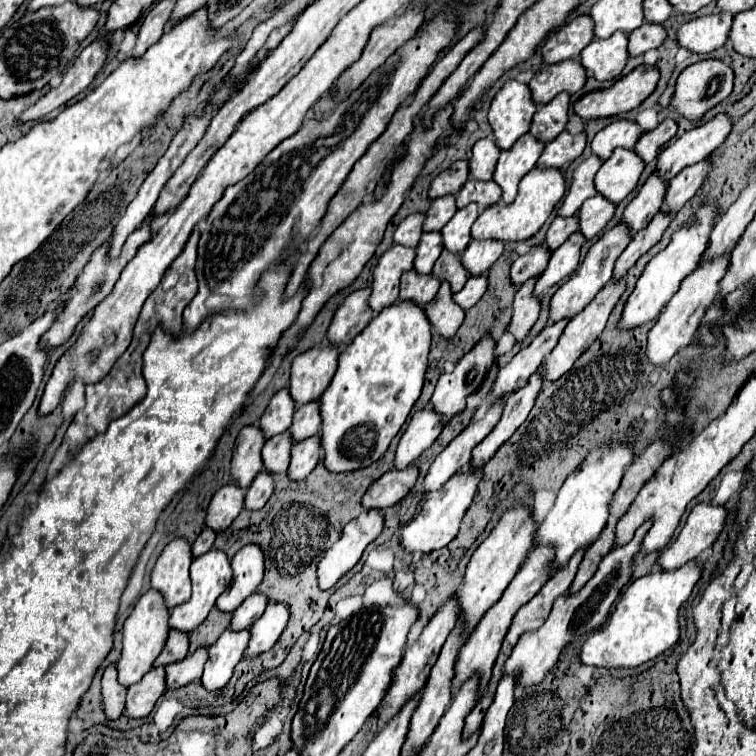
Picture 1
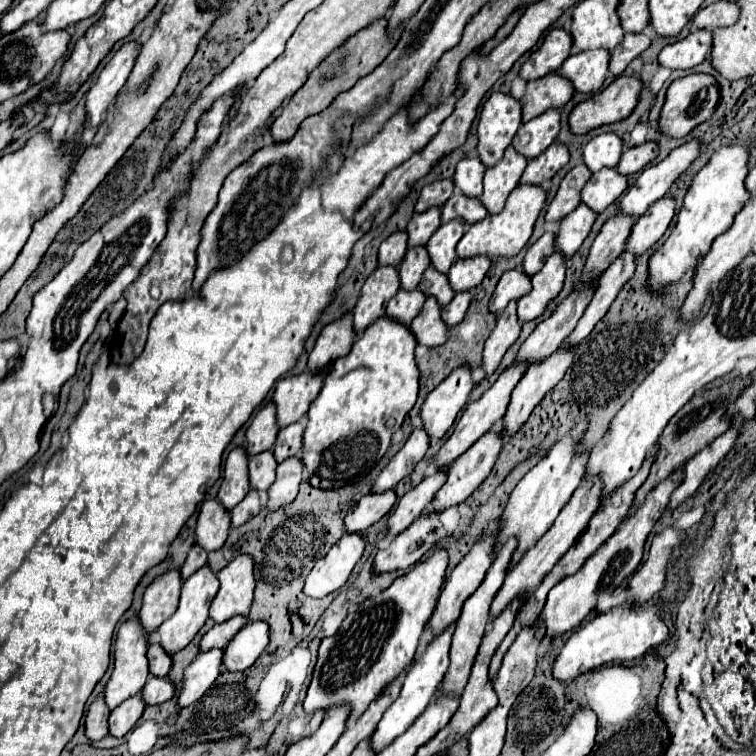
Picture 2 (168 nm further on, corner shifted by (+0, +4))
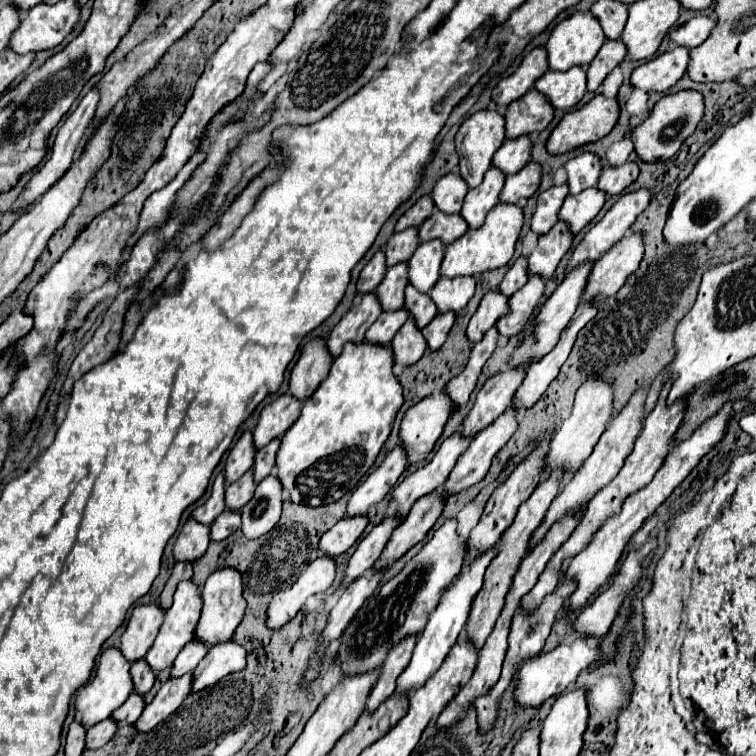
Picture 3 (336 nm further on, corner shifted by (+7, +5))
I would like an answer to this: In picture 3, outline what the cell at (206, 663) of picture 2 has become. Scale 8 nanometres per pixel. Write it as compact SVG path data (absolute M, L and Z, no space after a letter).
M184 674L176 680L168 680L166 684L162 684L162 688L156 692L154 700L150 704L146 704L144 712L134 722L136 732L142 732L142 734L150 732L164 718L168 718L182 704L182 700L190 694L190 688L192 688L192 674Z

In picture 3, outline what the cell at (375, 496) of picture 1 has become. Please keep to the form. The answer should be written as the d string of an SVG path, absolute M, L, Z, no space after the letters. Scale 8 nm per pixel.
M366 516L360 518L342 518L336 526L332 526L332 530L328 530L322 538L320 538L320 550L324 556L328 558L336 558L340 554L344 554L364 532L368 524Z

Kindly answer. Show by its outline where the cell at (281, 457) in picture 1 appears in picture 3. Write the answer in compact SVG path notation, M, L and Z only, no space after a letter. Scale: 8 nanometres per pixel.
M252 472L244 474L238 482L234 482L232 486L226 486L226 496L224 496L224 504L226 510L238 512L250 498L252 492L256 490L256 482L252 482Z

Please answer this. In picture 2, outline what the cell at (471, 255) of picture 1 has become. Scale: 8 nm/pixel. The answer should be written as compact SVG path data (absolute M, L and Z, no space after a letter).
M475 255L471 259L457 259L447 273L453 291L469 291L477 287L483 281L489 267L491 267L491 259L487 255Z

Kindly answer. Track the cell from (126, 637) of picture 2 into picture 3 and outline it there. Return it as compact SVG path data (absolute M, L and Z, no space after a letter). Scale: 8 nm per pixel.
M112 648L102 652L98 668L92 676L92 682L84 684L84 688L80 688L76 692L76 702L74 702L74 710L76 716L80 716L82 726L90 728L102 720L106 720L118 706L122 706L126 702L126 698L132 692L132 680L130 680L130 662L124 660L124 656L120 654L120 650Z

